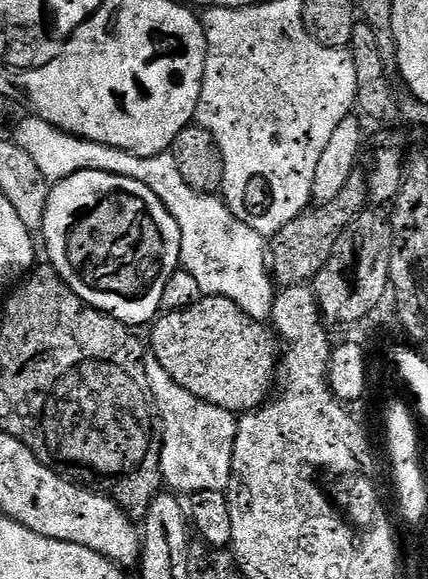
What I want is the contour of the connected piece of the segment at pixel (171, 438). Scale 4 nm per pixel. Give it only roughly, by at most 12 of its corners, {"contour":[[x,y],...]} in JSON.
{"contour":[[165,373],[162,480],[177,493],[228,492],[234,412]]}

